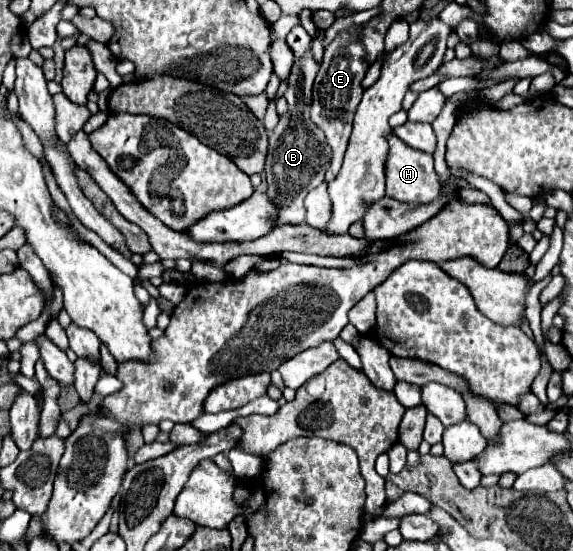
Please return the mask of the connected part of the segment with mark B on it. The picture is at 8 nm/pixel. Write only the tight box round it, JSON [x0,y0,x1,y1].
[266,25,330,225]

